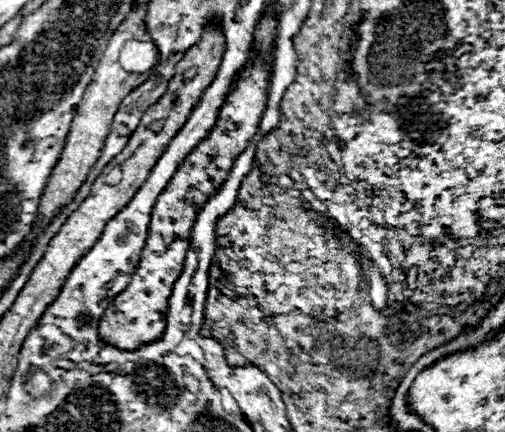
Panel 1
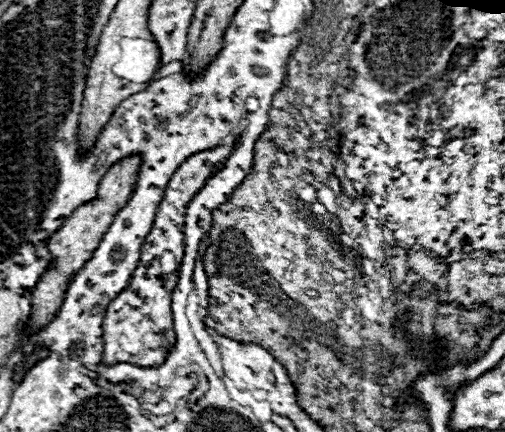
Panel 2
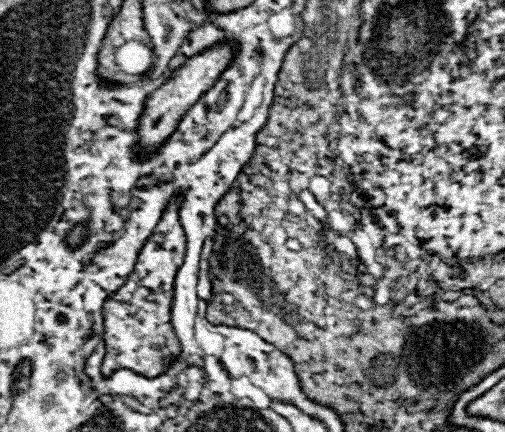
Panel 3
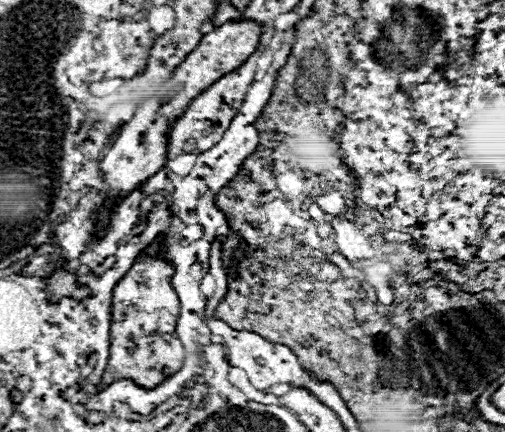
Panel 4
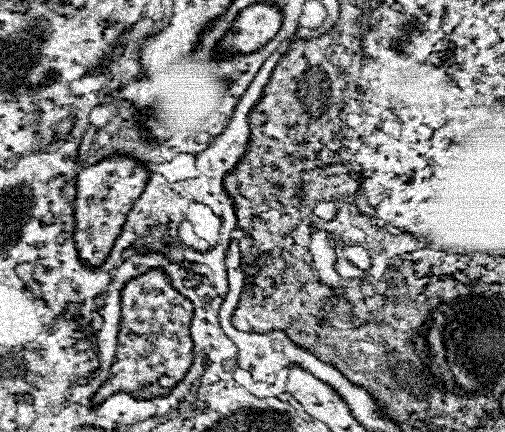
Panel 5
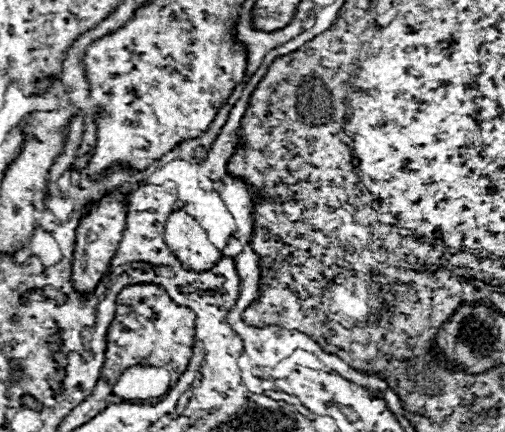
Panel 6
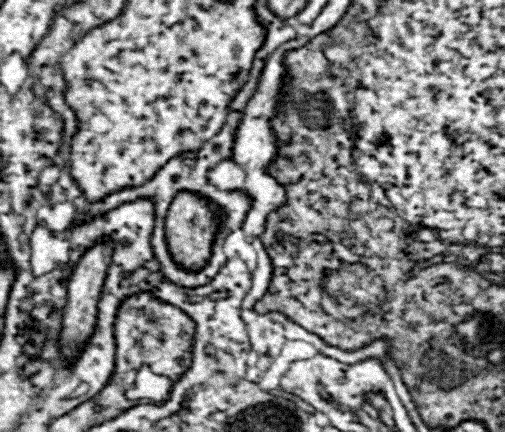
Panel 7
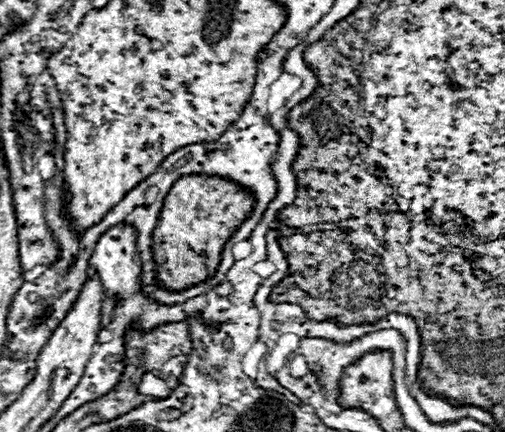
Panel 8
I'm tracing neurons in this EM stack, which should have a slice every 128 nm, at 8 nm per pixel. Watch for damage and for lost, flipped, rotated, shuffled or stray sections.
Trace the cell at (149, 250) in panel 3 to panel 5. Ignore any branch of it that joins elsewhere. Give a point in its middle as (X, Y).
(155, 341)

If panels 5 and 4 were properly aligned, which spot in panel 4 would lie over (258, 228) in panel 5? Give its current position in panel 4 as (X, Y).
(259, 228)

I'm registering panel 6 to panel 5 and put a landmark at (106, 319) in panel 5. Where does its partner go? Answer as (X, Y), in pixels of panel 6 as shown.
(102, 319)

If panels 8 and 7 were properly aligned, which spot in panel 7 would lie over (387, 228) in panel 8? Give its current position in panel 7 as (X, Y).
(387, 230)

